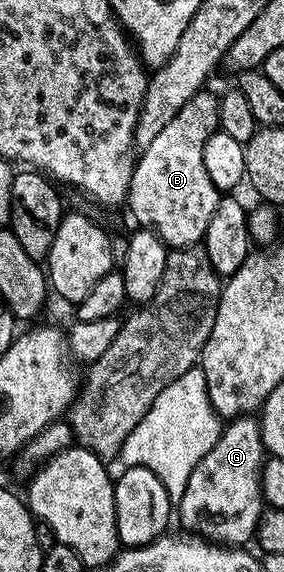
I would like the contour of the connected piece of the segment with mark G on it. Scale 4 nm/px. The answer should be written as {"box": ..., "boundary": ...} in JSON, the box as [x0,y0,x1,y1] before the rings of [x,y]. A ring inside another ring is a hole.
{"box":[178,414,266,546],"boundary":[[[252,414],[229,419],[221,427],[218,442],[214,442],[210,454],[206,454],[206,458],[202,458],[198,466],[194,466],[190,482],[186,482],[186,494],[182,494],[178,501],[178,520],[180,516],[180,524],[184,527],[181,529],[221,546],[251,545],[256,528],[260,525],[260,518],[266,511],[264,490],[260,487],[265,459],[266,449],[262,442],[259,419]]]}

